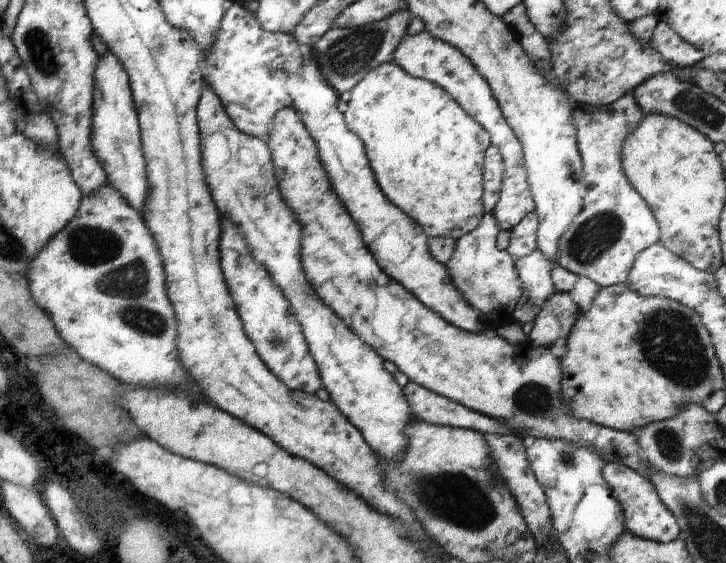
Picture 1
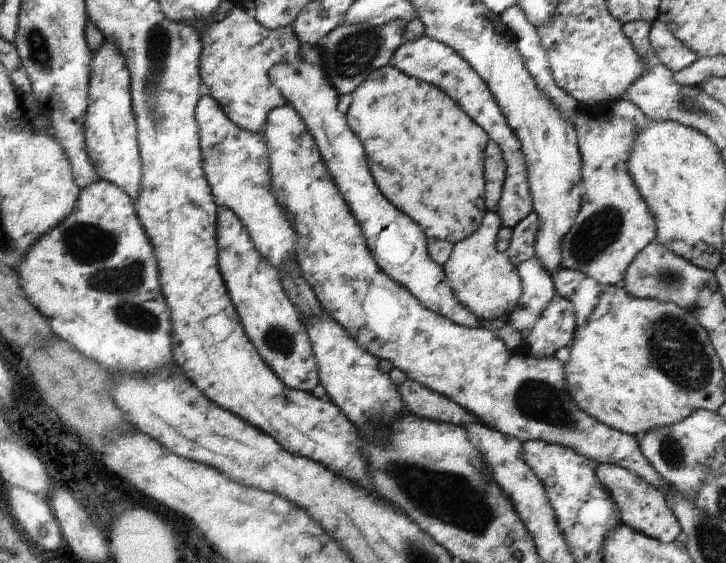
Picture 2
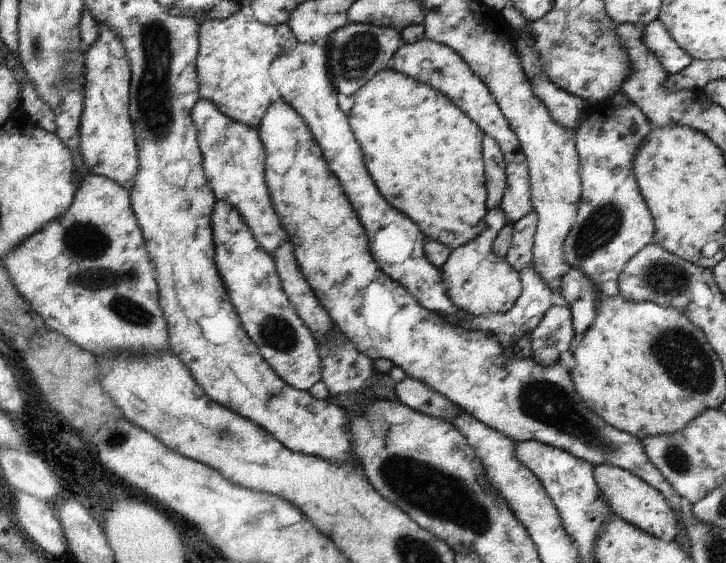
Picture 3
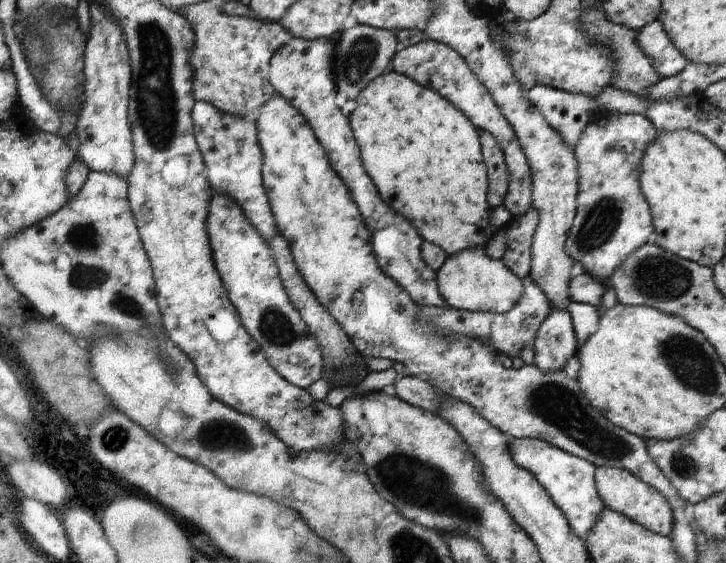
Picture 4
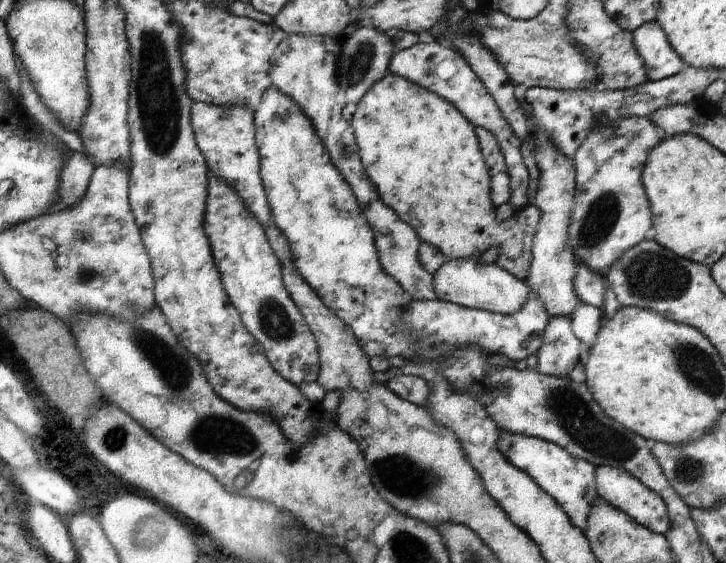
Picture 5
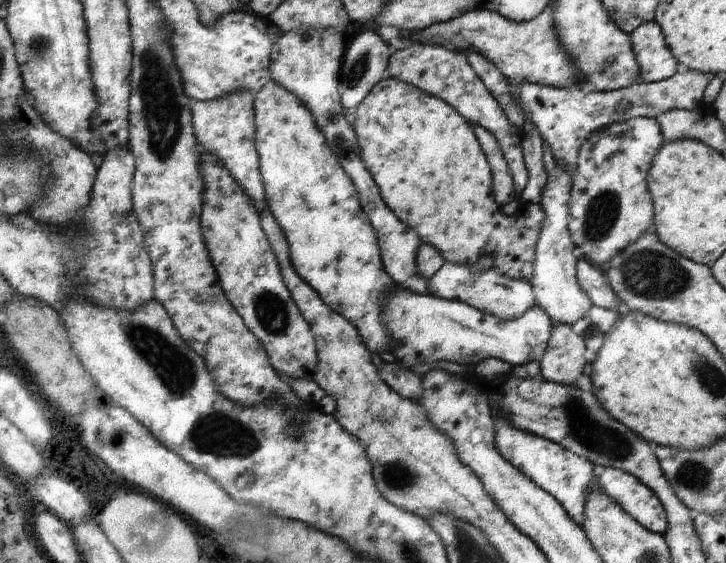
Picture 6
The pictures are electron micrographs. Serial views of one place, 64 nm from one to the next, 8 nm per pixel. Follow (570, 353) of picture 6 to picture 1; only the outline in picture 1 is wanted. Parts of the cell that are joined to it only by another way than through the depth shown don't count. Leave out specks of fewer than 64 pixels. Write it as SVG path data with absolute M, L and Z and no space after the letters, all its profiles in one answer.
M555 291L543 302L526 335L526 341L535 348L549 349L559 338L565 340L569 336L578 313L569 293Z

